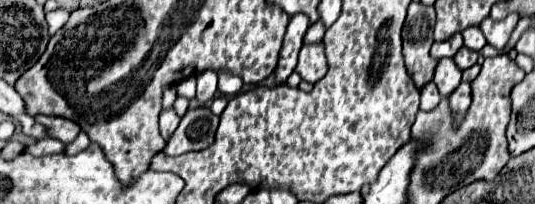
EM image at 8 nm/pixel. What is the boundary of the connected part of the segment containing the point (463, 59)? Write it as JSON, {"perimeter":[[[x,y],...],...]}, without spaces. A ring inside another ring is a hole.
{"perimeter":[[[461,47],[461,49],[455,53],[453,61],[457,63],[459,69],[467,69],[467,67],[471,67],[471,65],[477,63],[477,57],[479,57],[477,51],[471,51],[471,49],[467,49],[467,47]]]}

